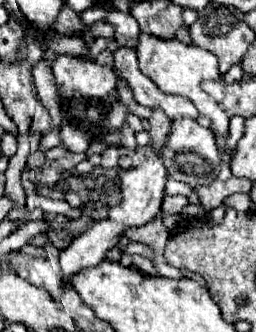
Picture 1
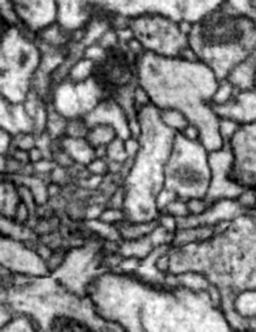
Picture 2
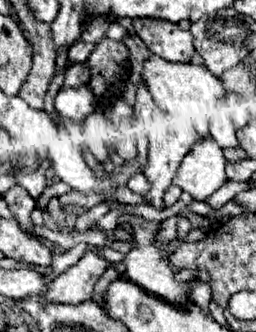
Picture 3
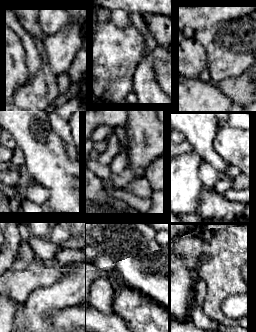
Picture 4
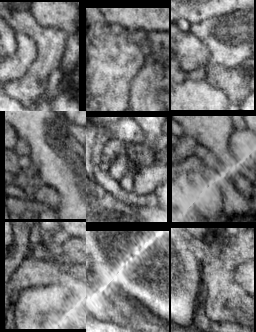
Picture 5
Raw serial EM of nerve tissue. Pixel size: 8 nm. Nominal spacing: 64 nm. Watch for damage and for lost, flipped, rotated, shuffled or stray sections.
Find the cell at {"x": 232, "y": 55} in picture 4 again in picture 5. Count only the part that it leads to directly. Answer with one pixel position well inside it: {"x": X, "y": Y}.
{"x": 234, "y": 39}

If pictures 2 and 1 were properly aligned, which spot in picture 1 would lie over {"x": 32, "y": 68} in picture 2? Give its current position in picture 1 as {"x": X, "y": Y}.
{"x": 38, "y": 58}

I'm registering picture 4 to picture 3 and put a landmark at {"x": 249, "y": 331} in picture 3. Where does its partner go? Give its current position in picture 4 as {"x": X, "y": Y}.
{"x": 242, "y": 331}

